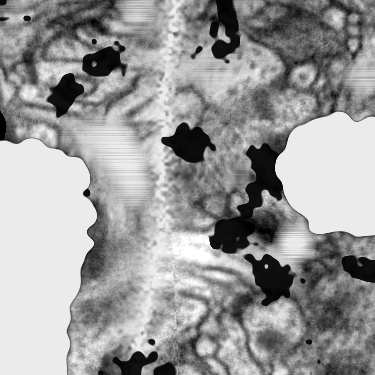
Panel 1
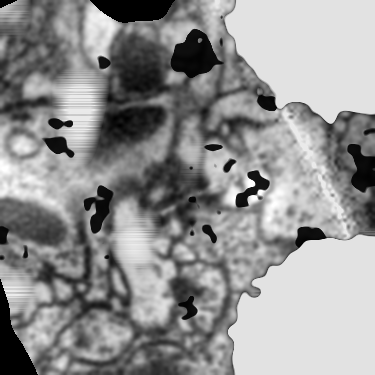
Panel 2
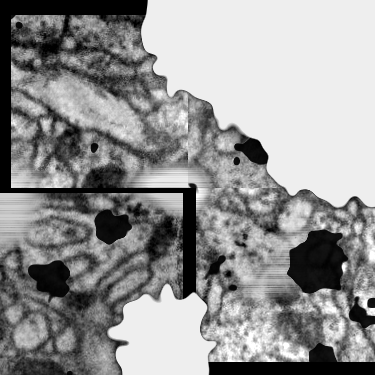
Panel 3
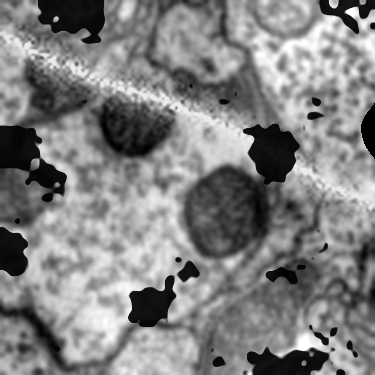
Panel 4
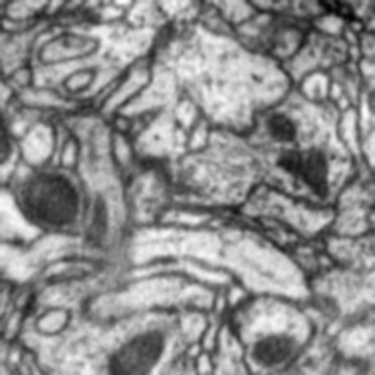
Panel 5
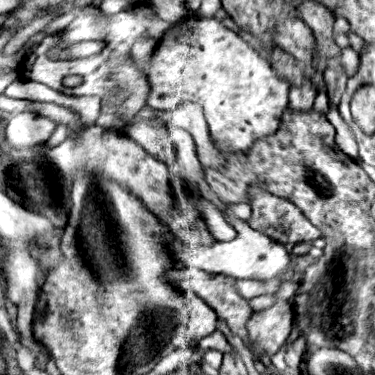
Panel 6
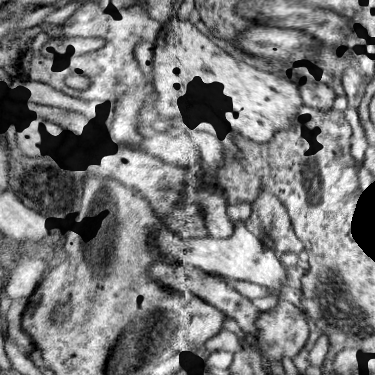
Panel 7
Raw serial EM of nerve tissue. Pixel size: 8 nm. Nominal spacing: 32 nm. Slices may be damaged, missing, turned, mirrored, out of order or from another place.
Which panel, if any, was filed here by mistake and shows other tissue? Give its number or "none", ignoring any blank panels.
4

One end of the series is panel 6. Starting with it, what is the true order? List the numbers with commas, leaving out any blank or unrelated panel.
6, 7, 2, 1, 5, 3

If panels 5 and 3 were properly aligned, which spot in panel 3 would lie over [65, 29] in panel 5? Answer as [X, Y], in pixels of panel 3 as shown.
[55, 212]

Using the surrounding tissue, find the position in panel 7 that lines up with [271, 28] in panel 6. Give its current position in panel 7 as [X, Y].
[240, 37]

